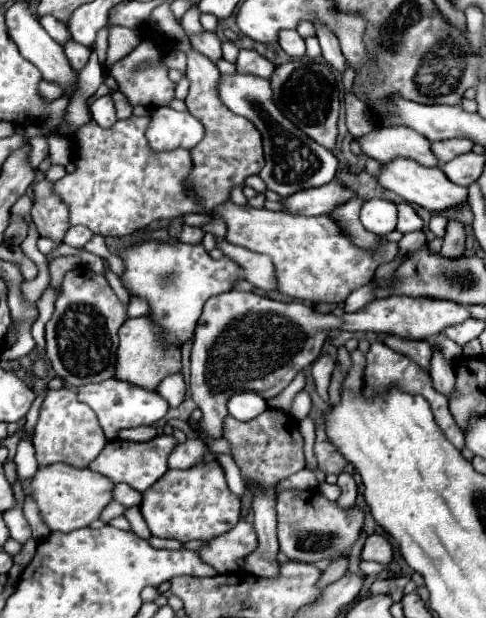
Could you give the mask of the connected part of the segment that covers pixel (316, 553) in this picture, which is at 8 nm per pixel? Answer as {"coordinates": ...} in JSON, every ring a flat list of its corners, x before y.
{"coordinates":[[284,489,278,495,278,541,280,551,292,561,316,563,326,557,344,555,360,537,364,527,364,511,358,507,340,509,336,501,328,501,318,489]]}

